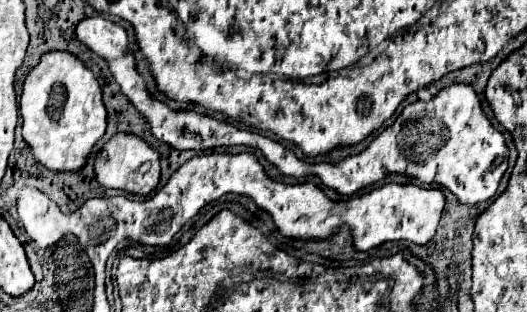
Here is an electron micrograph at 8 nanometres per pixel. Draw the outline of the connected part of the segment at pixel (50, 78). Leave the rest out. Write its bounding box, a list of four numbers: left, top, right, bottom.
[20,51,106,171]

